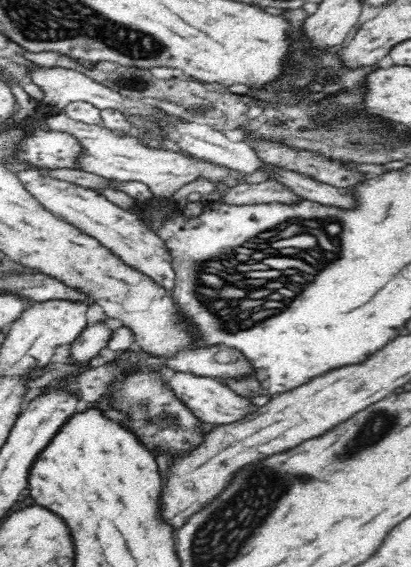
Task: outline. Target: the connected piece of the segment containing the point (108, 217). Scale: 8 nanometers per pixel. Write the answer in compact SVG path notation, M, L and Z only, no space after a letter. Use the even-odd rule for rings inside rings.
M20 170L16 172L20 182L24 184L24 187L48 210L53 214L61 215L64 220L75 225L82 232L97 239L102 246L109 249L113 254L116 254L124 264L144 273L144 275L152 278L156 284L162 286L162 288L172 291L175 286L175 271L172 267L172 256L170 250L166 245L166 242L150 227L144 224L144 218L130 212L122 210L114 203L110 202L104 196L96 193L96 191L90 190L78 186L76 184L53 179L47 175L42 175L38 170Z

